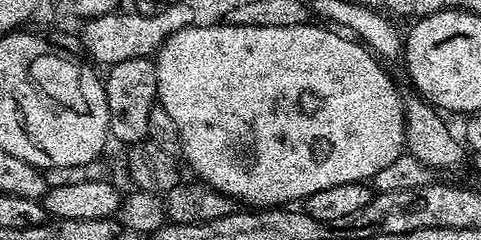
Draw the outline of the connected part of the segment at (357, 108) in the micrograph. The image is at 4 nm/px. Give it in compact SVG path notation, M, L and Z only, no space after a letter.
M193 23L193 24L191 24L191 25L187 25L187 26L186 26L186 27L185 27L185 29L183 29L183 30L182 30L182 31L178 31L178 32L177 32L177 33L174 33L174 34L172 34L172 36L171 36L171 37L168 37L168 38L166 38L166 40L165 40L165 41L164 41L164 43L163 43L163 45L161 45L161 46L160 46L160 48L159 48L159 50L158 50L158 52L157 52L157 53L156 53L156 54L155 54L155 57L154 57L154 60L155 60L155 62L156 62L156 91L157 91L157 94L158 94L158 105L159 105L159 108L161 108L161 107L162 107L162 108L164 108L164 113L165 113L165 115L166 115L166 116L168 116L168 117L169 117L169 119L170 119L170 120L172 120L172 121L173 121L173 123L174 123L174 124L176 124L176 129L177 129L177 131L178 131L178 132L180 132L180 149L181 149L181 150L180 150L180 149L179 149L179 152L180 152L180 153L181 153L181 154L182 154L182 157L183 157L183 153L182 153L182 152L184 152L184 157L185 157L185 158L184 158L184 157L183 157L183 160L184 160L184 161L185 161L185 162L186 162L186 165L187 165L187 161L186 161L186 160L188 160L188 165L189 165L189 167L190 167L190 168L192 168L192 169L193 169L193 171L194 171L194 172L196 172L196 173L197 173L197 174L196 174L196 173L193 173L193 174L195 174L195 176L196 176L196 177L197 177L197 178L199 178L199 180L200 180L200 181L201 181L201 182L203 182L203 184L206 184L206 185L209 185L209 187L211 187L211 188L212 188L212 189L217 189L217 190L218 190L218 191L222 191L222 192L223 192L223 193L224 193L224 194L226 194L226 195L227 195L227 197L231 197L231 198L232 198L232 200L233 200L233 201L235 201L235 202L237 202L237 203L243 203L243 204L244 204L244 205L245 205L245 206L248 206L248 207L284 207L284 206L287 206L287 205L288 205L288 204L289 204L289 203L300 203L300 202L303 202L303 200L304 200L304 198L306 198L306 197L309 197L309 196L310 196L310 195L314 195L314 191L326 191L326 187L338 187L338 183L354 183L354 182L355 182L355 181L363 181L363 182L367 182L367 181L368 181L368 180L369 180L369 179L371 179L371 177L373 177L373 176L374 176L374 175L378 175L378 171L382 171L382 167L386 167L386 166L388 166L388 164L389 164L389 163L390 163L390 162L391 162L391 161L393 161L393 159L398 159L398 158L399 158L399 157L400 157L400 155L401 155L401 153L403 153L403 152L405 152L405 149L406 149L406 140L405 140L405 137L404 137L404 97L403 97L403 96L402 96L402 93L399 93L399 91L398 91L398 90L396 90L396 85L395 85L395 83L394 83L394 82L392 82L392 81L391 81L391 79L390 79L390 78L388 78L388 73L387 73L387 71L386 71L386 70L384 70L384 69L383 69L383 67L382 67L382 66L384 66L384 65L383 65L383 64L381 64L381 62L380 62L380 61L379 61L379 60L377 60L377 58L376 58L376 57L375 57L375 56L373 56L373 54L372 54L372 53L371 53L371 52L369 52L369 50L368 50L368 49L367 49L367 48L365 48L365 46L364 46L364 45L363 45L363 44L361 44L361 43L360 43L360 41L358 41L358 40L356 40L356 39L353 39L353 38L352 38L352 37L351 37L351 36L348 36L348 35L345 35L345 34L344 34L344 33L343 33L343 32L340 32L340 31L333 31L333 30L332 30L332 29L331 29L331 28L328 28L328 27L325 27L325 26L324 26L324 25L323 25L323 24L320 24L320 23L309 23L309 24L306 24L306 25L302 25L302 26L294 26L294 27L258 27L258 26L238 26L238 25L229 25L229 24L227 24L227 23L220 23L220 25L200 25L200 24L201 24L201 23Z

